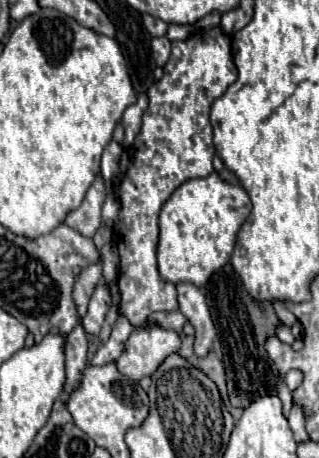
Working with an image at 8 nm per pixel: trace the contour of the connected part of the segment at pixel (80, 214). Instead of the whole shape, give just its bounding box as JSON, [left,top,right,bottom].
[65,176,107,238]

